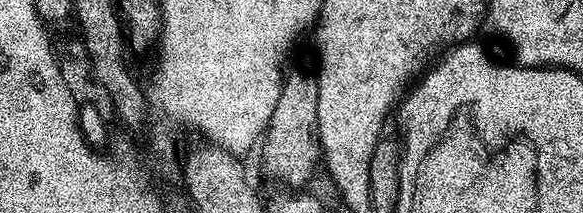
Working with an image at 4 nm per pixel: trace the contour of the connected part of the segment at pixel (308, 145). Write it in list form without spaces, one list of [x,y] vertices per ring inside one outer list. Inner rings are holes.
[[[286,72],[279,91],[279,103],[275,103],[275,111],[271,111],[271,119],[265,128],[259,150],[266,175],[273,181],[282,181],[290,190],[300,190],[304,186],[301,184],[313,175],[313,160],[319,157],[318,111],[319,87],[316,76],[312,72]]]

